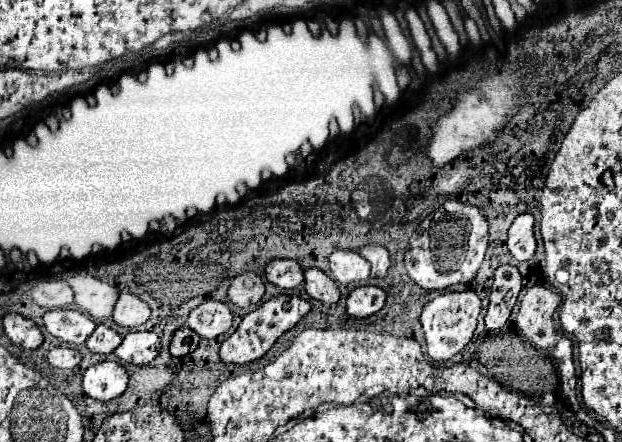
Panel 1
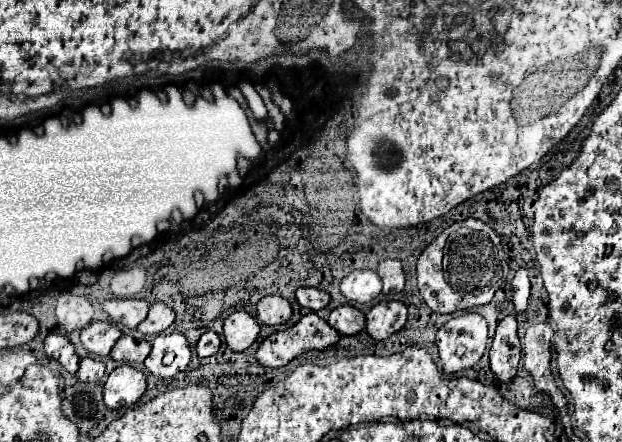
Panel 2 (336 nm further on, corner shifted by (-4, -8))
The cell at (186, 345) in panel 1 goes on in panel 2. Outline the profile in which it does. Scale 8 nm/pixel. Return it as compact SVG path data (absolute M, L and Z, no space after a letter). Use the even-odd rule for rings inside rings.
M207 332L207 334L203 334L201 338L199 338L199 342L197 342L197 356L199 358L205 358L205 356L213 356L217 350L219 350L219 344L221 344L221 340L219 340L219 336L215 334L215 332Z

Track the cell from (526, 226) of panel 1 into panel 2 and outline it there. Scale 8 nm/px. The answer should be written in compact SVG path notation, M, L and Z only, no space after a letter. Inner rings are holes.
M521 266L515 272L515 278L511 282L511 290L513 290L513 302L515 302L515 314L525 312L527 308L527 300L529 300L529 292L531 292L531 282L527 276L527 268Z

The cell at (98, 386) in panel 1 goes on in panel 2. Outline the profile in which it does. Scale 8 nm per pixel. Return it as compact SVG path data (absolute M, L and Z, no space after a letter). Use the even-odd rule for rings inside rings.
M119 366L115 368L105 386L103 386L103 400L105 406L111 410L133 406L145 392L145 380L143 372L131 366Z

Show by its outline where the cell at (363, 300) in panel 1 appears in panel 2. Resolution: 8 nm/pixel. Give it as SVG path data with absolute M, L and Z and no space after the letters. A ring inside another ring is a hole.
M379 302L367 312L367 326L371 338L383 340L401 330L407 322L407 308L401 302Z

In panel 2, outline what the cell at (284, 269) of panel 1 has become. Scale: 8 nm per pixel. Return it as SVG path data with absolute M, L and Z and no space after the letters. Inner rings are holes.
M301 286L295 290L295 298L303 308L309 308L313 312L325 308L329 304L329 294L321 292L319 288L311 288L311 286Z

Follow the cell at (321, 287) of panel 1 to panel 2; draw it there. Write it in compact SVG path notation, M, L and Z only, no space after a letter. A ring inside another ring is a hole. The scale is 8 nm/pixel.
M349 304L337 306L335 310L331 310L327 320L337 332L347 334L347 336L357 334L365 328L365 316L361 316L361 312L355 306L349 306Z

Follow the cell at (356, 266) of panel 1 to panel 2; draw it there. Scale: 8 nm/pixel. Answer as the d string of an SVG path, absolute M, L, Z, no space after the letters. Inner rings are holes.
M353 270L341 280L341 292L351 302L367 304L381 294L381 280L373 270Z

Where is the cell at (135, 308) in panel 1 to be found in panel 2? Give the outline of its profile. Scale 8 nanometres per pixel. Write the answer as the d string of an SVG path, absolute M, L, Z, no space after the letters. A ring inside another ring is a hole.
M153 304L149 308L147 318L137 326L137 332L153 336L153 334L161 334L163 330L167 330L175 320L175 312L165 306L165 304Z

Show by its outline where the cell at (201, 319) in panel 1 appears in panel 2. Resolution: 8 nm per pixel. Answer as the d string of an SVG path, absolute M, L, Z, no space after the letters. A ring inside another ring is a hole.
M233 312L223 322L223 334L225 334L225 342L231 350L243 352L255 342L255 338L259 334L259 322L253 316L249 316L247 312Z

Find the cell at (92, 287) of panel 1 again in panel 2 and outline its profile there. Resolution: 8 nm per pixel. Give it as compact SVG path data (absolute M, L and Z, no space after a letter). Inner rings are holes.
M111 298L103 302L103 310L109 314L109 318L115 324L135 328L139 322L147 318L149 304L139 298Z

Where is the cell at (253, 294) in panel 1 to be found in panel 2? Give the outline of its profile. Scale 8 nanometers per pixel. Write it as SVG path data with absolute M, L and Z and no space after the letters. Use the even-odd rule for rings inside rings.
M265 296L257 302L257 318L263 324L283 324L291 318L291 304L281 296Z

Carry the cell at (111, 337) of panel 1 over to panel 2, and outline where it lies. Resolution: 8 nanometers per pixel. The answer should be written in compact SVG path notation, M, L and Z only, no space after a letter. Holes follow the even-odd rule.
M121 336L111 348L111 358L125 362L125 364L143 362L149 350L151 350L151 344L147 340L135 340L133 336Z

